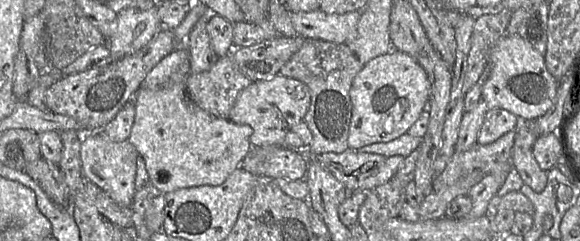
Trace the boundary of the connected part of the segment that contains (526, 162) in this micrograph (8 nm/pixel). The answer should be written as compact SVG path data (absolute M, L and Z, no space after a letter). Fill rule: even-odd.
M513 146L512 166L524 183L534 191L541 192L545 189L548 181L547 171L539 166L531 149Z

